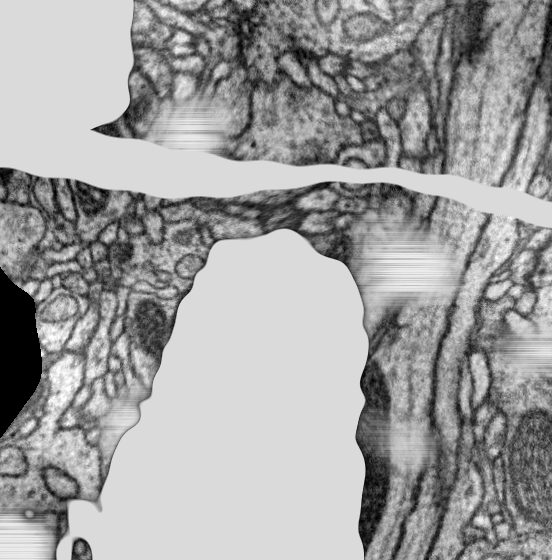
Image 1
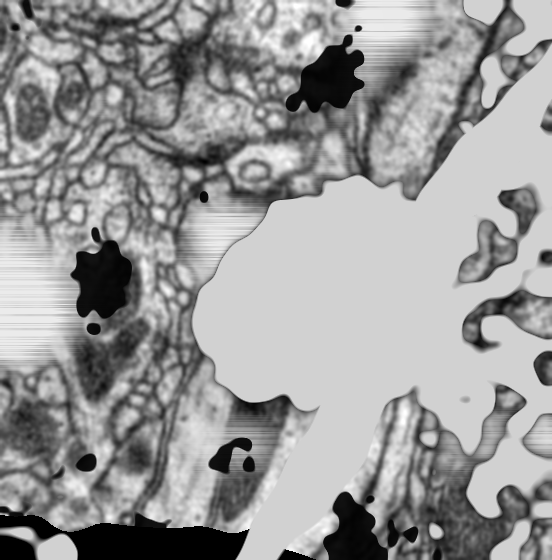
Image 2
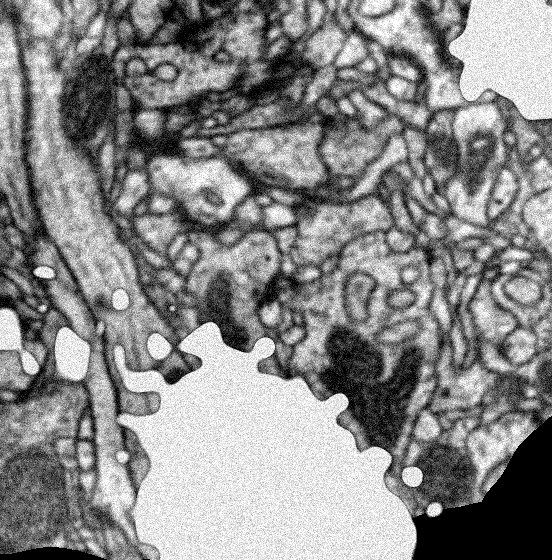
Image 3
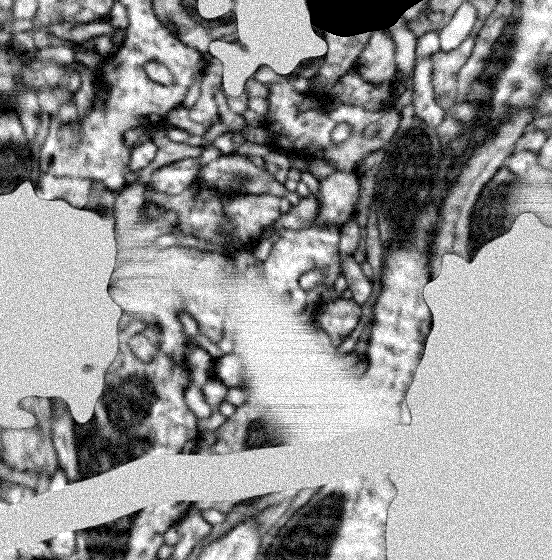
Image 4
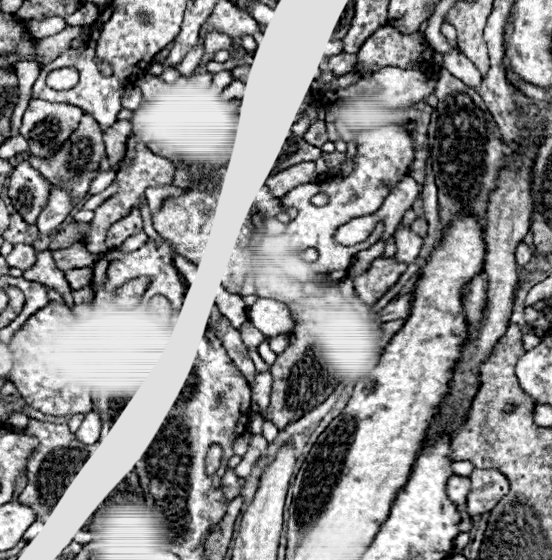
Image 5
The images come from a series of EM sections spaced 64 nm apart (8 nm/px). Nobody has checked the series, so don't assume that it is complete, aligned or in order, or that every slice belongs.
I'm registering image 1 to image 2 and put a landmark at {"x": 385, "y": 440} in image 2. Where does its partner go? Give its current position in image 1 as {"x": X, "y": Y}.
{"x": 433, "y": 417}

